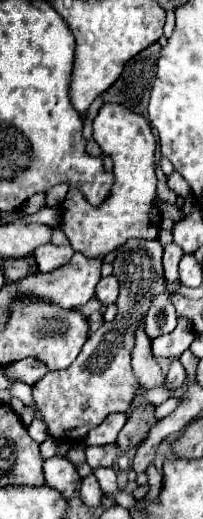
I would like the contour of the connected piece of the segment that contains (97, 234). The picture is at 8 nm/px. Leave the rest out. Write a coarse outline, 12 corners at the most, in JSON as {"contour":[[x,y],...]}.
{"contour":[[119,104],[101,106],[93,140],[113,188],[93,206],[77,188],[61,230],[87,258],[129,238],[155,240],[155,138]]}

